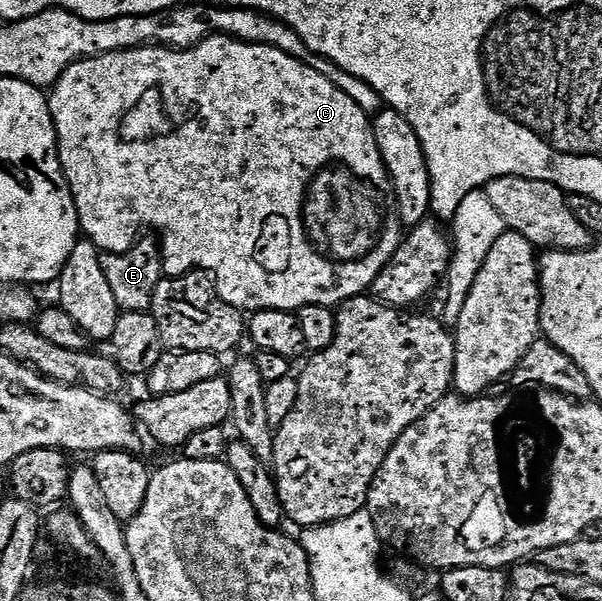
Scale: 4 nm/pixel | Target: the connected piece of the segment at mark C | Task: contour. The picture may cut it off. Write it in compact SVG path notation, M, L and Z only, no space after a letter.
M221 34L210 35L204 41L197 43L195 47L179 49L163 45L147 45L145 47L133 47L127 51L113 51L103 55L93 55L90 59L77 59L75 63L68 65L68 69L64 69L64 73L58 78L57 83L49 92L48 98L50 100L50 112L54 118L54 128L58 134L60 161L74 194L81 234L89 242L96 244L99 252L124 253L134 247L140 236L145 232L142 231L145 227L151 227L152 230L159 231L159 233L154 233L160 236L162 269L167 276L181 276L197 270L210 271L214 275L219 297L228 305L237 307L243 313L253 313L264 309L284 309L285 311L297 312L298 308L304 305L324 305L325 307L337 308L345 303L347 299L354 299L357 295L367 294L373 288L376 277L380 277L380 273L388 265L388 261L396 253L398 246L402 244L404 228L402 222L398 220L394 201L394 186L390 180L388 169L380 157L380 149L376 145L371 116L366 115L364 109L360 109L360 105L356 105L356 101L352 101L352 97L348 97L348 93L344 93L339 87L332 85L332 81L328 81L328 77L324 77L324 73L316 73L316 69L309 67L303 59L292 57L272 45L249 43L244 39L235 38L233 35Z

